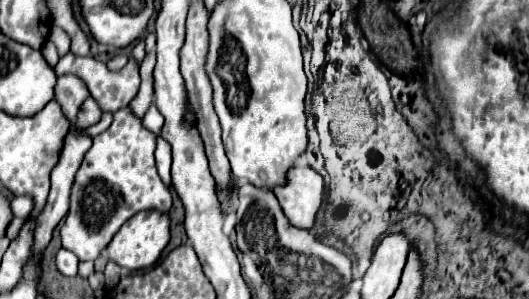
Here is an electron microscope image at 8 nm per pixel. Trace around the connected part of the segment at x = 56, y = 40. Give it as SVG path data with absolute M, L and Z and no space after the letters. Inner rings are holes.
M61 28L53 29L49 39L55 44L60 58L68 53L70 38L66 36L66 32L64 32Z

